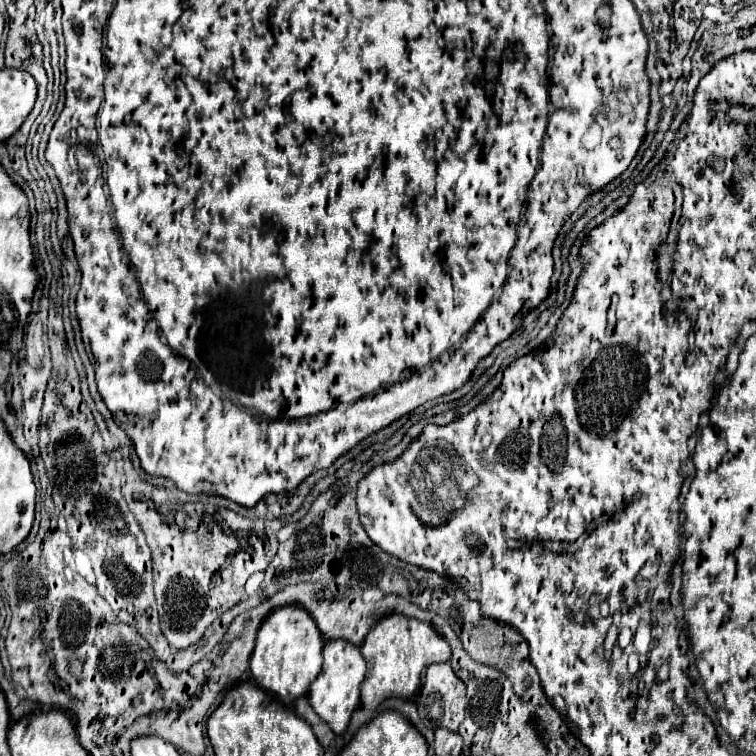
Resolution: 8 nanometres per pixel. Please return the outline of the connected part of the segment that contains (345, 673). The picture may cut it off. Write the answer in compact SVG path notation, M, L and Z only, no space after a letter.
M344 640L326 642L322 648L322 658L324 658L322 672L310 684L308 700L310 700L310 706L316 710L316 714L320 714L320 718L336 734L342 734L348 728L352 712L360 704L360 684L364 682L364 676L366 676L366 662L360 654L360 648Z

